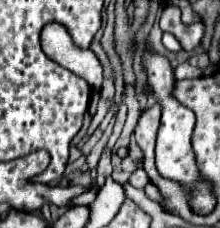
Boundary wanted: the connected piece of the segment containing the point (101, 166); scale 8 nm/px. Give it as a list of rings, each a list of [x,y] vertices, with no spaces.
[[[105,148],[97,166],[98,176],[96,178],[95,185],[98,188],[101,188],[104,185],[106,176],[110,176],[113,172],[111,156],[111,150]]]

